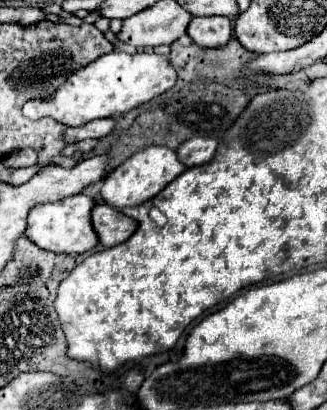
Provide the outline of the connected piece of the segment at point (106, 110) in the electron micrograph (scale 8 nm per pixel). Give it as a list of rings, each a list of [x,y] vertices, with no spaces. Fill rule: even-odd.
[[[111,51],[89,65],[77,69],[67,81],[47,99],[31,99],[25,103],[25,115],[31,119],[52,117],[67,127],[81,127],[93,119],[103,119],[131,111],[133,107],[151,101],[153,97],[171,89],[177,73],[171,63],[157,53],[129,55]]]

